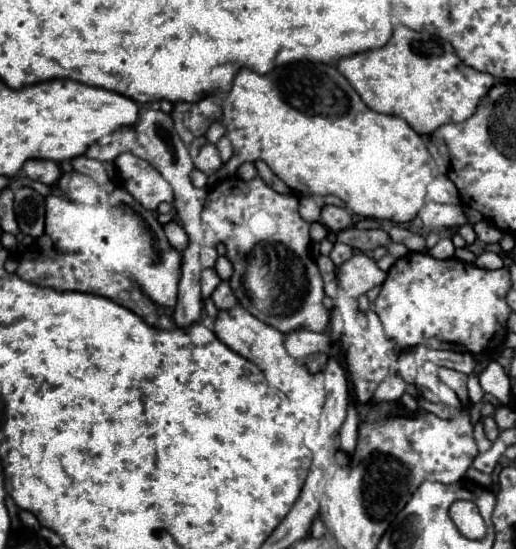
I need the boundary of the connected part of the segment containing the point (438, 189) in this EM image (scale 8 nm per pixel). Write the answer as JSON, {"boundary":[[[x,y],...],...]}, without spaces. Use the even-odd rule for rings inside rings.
{"boundary":[[[439,175],[437,179],[433,179],[427,187],[427,201],[435,201],[435,203],[459,203],[459,191],[455,187],[453,181],[449,181],[445,175]]]}

